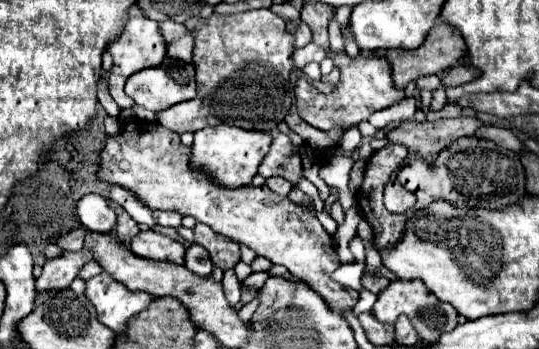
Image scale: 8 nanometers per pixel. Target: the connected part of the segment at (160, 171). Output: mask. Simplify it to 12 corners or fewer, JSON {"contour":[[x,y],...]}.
{"contour":[[157,122],[107,136],[99,176],[285,266],[339,316],[359,294],[315,214],[217,188]]}

